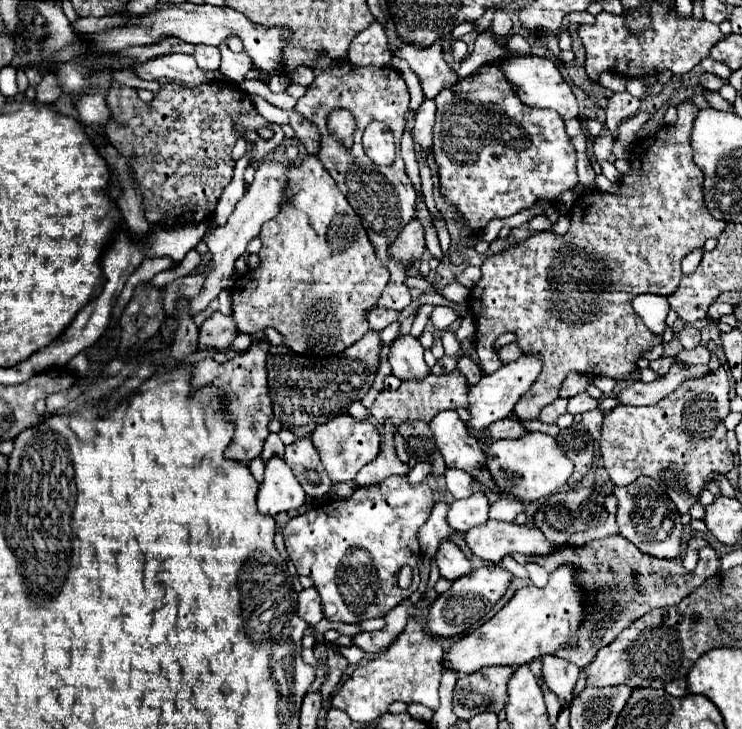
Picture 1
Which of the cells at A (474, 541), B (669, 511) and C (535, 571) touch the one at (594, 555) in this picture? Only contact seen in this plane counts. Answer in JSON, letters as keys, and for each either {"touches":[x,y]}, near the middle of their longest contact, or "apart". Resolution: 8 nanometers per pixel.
{"A":{"touches":[535,554]},"B":{"touches":[645,552]},"C":{"touches":[540,565]}}

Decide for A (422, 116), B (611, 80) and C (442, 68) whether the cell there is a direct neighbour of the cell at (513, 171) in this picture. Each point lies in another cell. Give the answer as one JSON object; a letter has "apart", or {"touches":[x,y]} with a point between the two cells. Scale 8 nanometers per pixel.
{"A":{"touches":[434,124]},"B":"apart","C":{"touches":[447,88]}}

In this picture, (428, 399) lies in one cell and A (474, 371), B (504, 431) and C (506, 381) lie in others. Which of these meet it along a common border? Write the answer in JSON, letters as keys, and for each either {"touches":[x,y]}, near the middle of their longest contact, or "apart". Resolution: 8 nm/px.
{"A":{"touches":[464,375]},"B":"apart","C":{"touches":[467,397]}}

